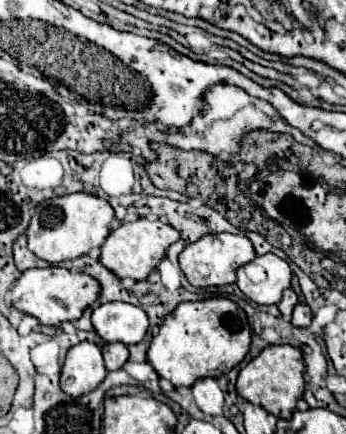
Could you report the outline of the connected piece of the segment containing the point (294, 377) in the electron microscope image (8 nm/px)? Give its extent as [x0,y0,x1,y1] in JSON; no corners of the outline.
[237,346,305,418]

